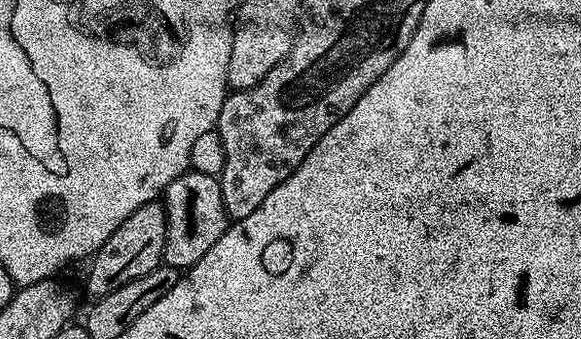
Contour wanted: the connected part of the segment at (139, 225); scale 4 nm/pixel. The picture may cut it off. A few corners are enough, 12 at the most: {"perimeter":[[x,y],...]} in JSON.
{"perimeter":[[146,202],[91,257],[99,298],[161,267],[164,205]]}

